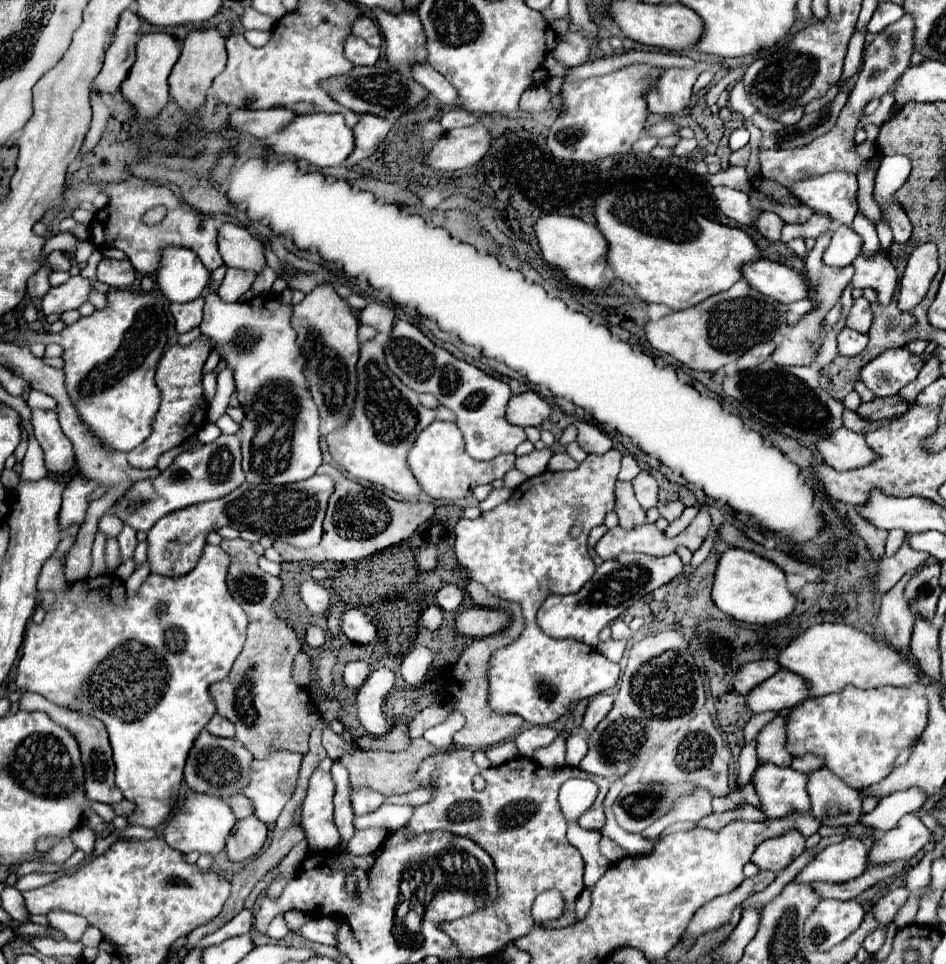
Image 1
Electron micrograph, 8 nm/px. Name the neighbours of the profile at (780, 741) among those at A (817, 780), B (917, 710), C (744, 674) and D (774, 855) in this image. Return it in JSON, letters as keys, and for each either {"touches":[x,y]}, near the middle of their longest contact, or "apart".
{"A":"apart","B":{"touches":[787,739]},"C":"apart","D":"apart"}

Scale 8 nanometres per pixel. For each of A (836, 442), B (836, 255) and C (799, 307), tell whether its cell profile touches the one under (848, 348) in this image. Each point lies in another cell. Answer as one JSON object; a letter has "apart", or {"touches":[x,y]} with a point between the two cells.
{"A":"apart","B":"apart","C":"apart"}

